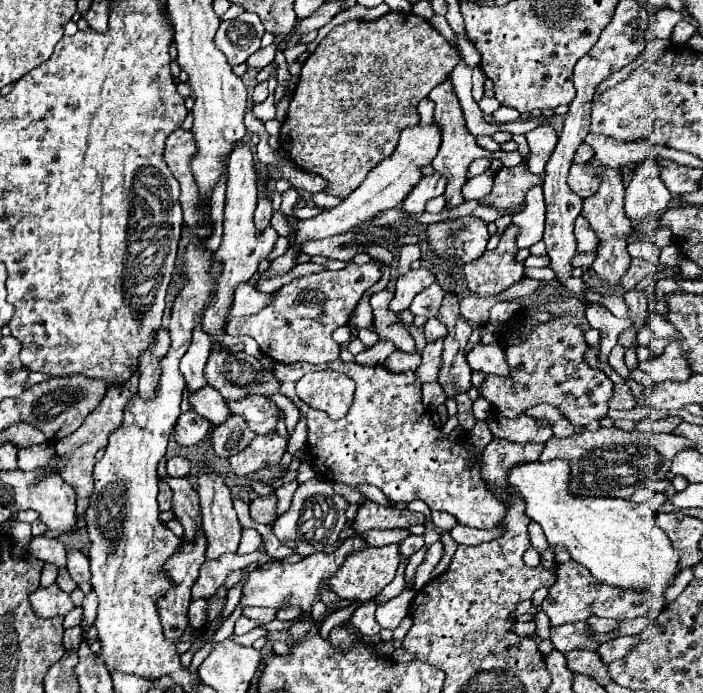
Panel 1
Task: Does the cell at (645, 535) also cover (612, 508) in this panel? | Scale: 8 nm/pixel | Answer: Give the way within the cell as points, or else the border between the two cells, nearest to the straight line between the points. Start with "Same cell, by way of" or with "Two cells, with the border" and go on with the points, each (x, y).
Same cell, by way of (631, 516)

